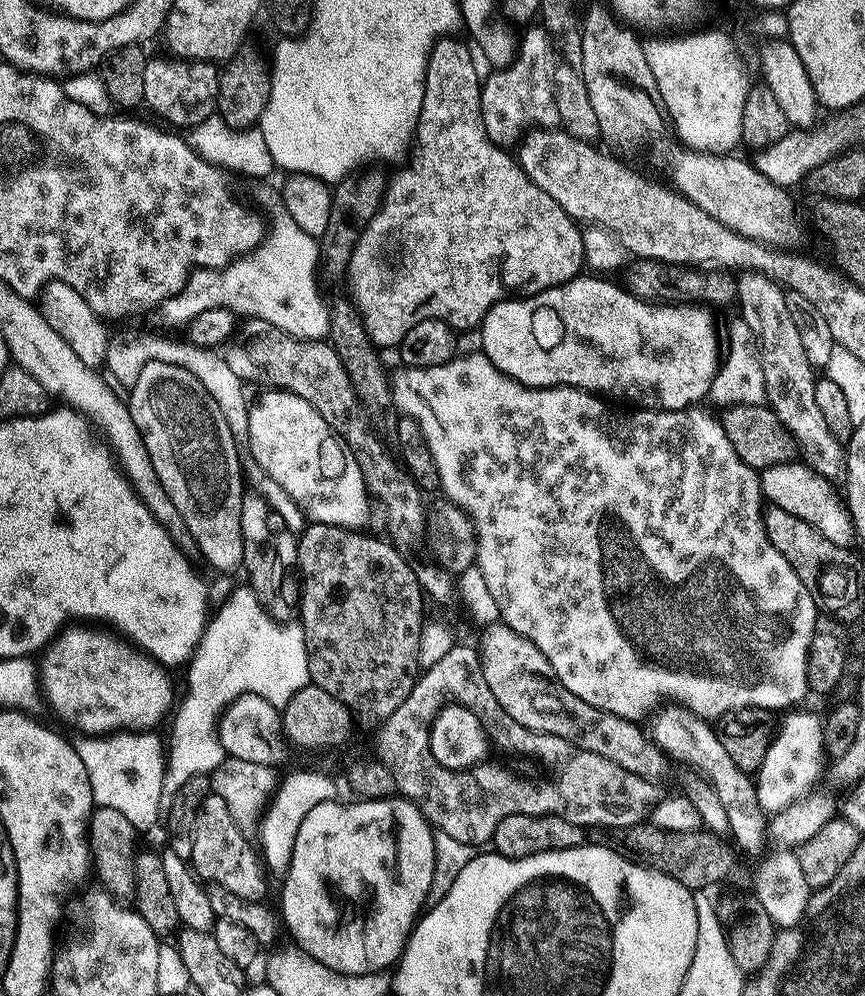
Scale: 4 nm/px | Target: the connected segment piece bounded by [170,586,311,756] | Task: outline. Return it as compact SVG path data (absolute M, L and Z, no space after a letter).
M244 586L238 589L217 612L215 609L214 615L204 626L200 645L196 647L186 665L188 689L185 690L181 700L179 697L174 708L175 713L188 716L188 720L177 720L174 716L170 720L170 726L176 729L176 736L192 736L192 740L176 744L176 752L180 752L180 748L188 748L188 752L196 748L196 756L200 756L200 752L204 752L204 740L208 740L204 732L217 728L220 713L240 696L260 696L264 701L270 702L273 708L282 710L298 690L311 683L306 651L298 646L292 648L292 642L287 634L271 619L275 620L267 608L260 604L255 593Z

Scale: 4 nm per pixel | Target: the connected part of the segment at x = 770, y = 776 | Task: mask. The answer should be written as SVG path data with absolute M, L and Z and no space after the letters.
M795 712L781 726L780 737L769 743L766 758L754 780L758 802L765 814L786 811L796 799L802 799L817 787L815 784L824 772L824 720L812 712Z

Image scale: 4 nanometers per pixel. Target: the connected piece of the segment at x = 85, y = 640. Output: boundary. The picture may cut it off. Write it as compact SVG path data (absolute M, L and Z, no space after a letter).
M72 626L57 635L38 660L47 707L53 708L70 727L80 728L76 730L90 736L155 729L155 724L164 715L167 717L173 707L172 684L164 673L167 671L155 660L124 644L98 632L74 630Z

